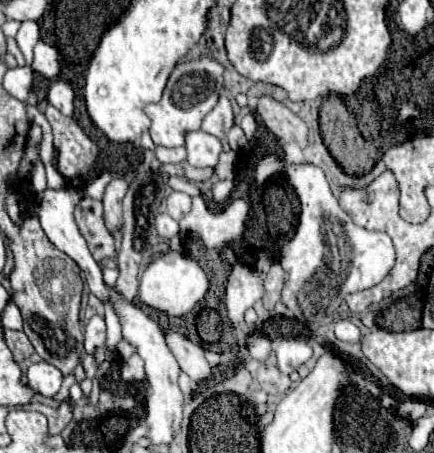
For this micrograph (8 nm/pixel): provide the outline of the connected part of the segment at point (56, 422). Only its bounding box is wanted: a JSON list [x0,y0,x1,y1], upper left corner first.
[25,399,73,435]

